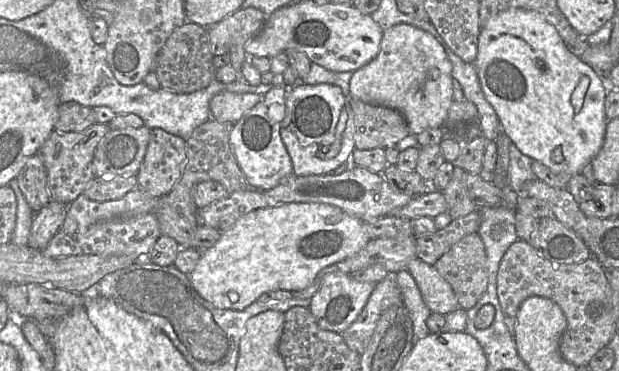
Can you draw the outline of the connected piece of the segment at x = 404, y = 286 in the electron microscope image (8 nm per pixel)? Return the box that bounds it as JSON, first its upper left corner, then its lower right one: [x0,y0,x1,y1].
[395,271,431,345]

